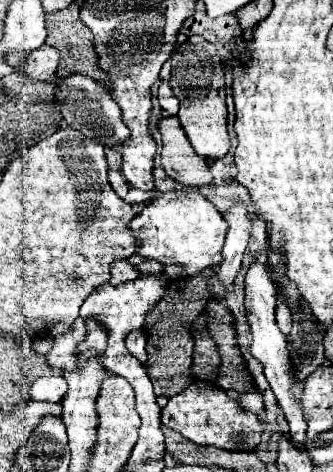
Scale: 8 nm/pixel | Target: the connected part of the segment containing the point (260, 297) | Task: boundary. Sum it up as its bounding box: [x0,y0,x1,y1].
[244,260,306,448]

